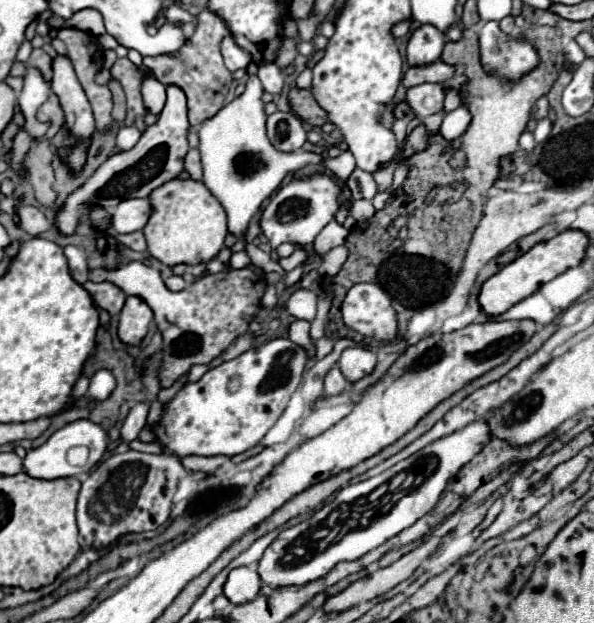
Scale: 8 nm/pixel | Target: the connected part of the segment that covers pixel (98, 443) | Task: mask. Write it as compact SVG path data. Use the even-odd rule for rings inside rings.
M77 420L77 422L71 422L67 426L63 426L61 430L57 430L45 444L29 450L23 458L23 470L33 476L33 478L39 478L39 480L53 480L53 478L65 478L65 476L75 476L75 474L81 474L81 472L87 472L91 470L95 464L99 464L103 452L107 450L107 432L91 422L91 420ZM73 446L87 446L89 448L89 462L85 466L71 466L67 462L67 452L73 448Z

